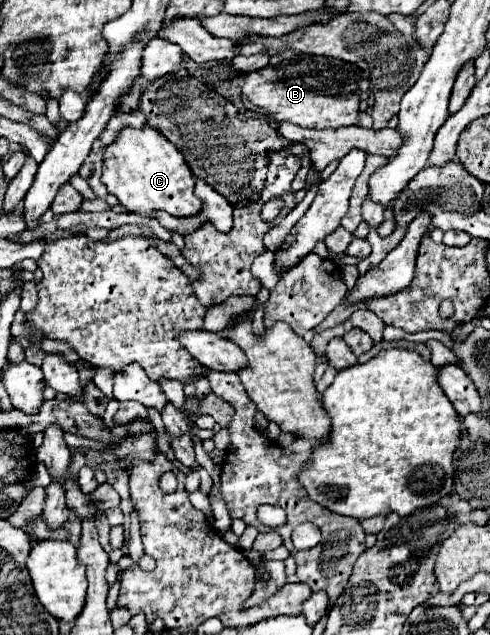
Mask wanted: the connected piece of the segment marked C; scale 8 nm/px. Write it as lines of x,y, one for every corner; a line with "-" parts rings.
147,125
143,129
125,127
117,135
117,141
107,145
101,181
129,213
149,219
155,217
155,211
167,211
173,217
193,217
201,213
201,199
193,193
195,177
181,151

